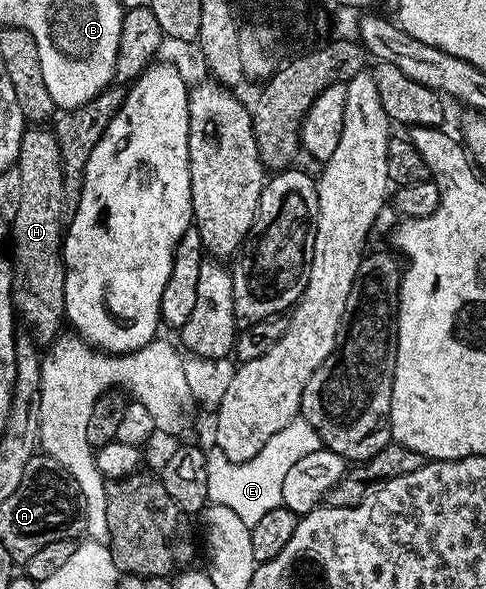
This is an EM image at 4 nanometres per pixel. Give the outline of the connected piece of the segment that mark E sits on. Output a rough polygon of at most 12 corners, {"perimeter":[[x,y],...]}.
{"perimeter":[[302,418],[243,463],[207,452],[207,499],[247,526],[280,507],[295,462],[320,447]]}

